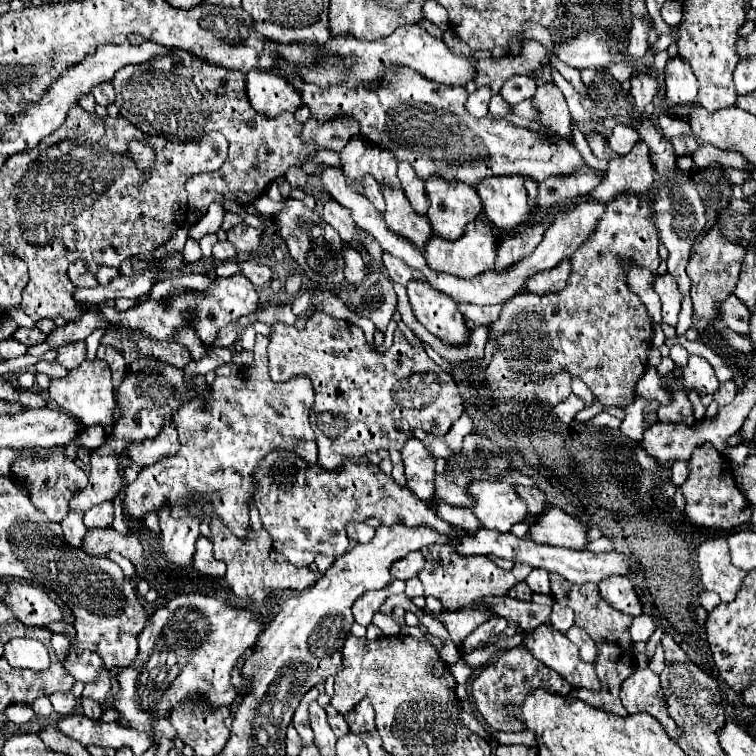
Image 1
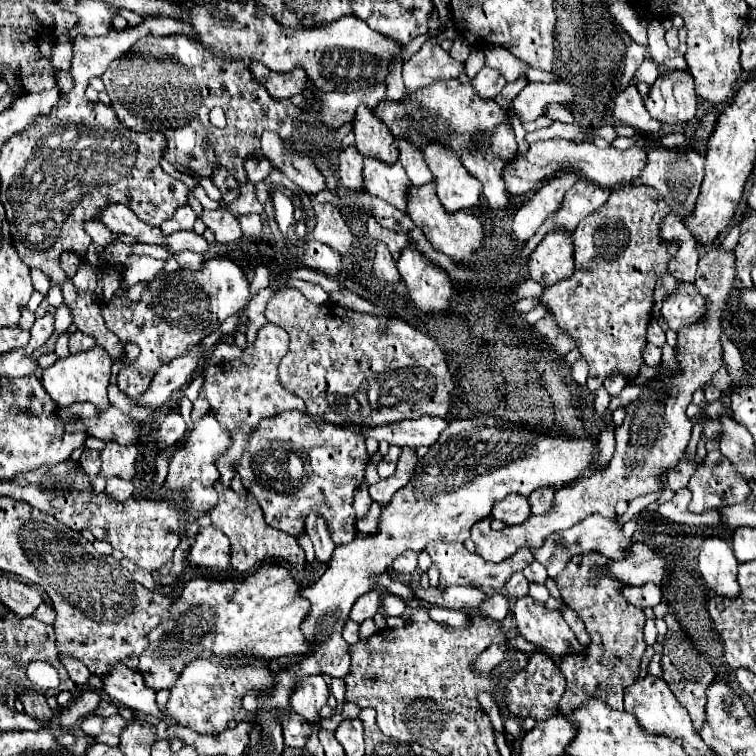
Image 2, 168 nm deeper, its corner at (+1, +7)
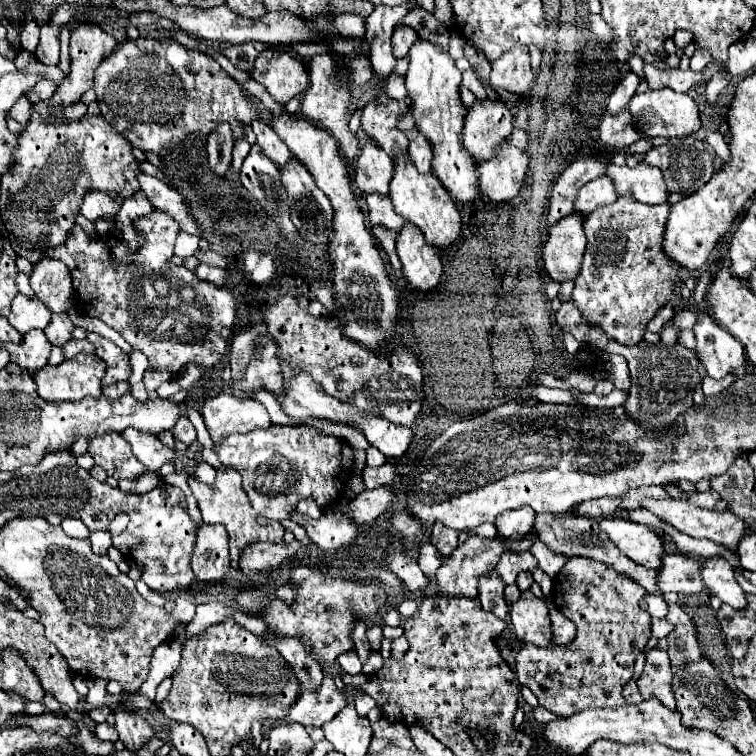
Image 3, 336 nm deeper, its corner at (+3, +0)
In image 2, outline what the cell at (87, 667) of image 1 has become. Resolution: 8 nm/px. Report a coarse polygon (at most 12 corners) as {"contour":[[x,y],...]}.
{"contour":[[117,663],[103,693],[111,701],[165,719],[141,673]]}

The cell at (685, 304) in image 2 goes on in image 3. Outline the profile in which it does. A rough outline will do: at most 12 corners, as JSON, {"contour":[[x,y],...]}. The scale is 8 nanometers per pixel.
{"contour":[[697,308],[695,352],[707,376],[747,374],[737,338]]}

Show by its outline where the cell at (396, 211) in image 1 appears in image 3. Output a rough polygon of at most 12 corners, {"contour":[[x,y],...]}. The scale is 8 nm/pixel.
{"contour":[[367,140],[355,160],[355,184],[389,196],[393,158]]}

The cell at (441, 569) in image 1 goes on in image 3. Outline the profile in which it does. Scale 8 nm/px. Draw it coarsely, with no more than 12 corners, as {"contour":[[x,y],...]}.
{"contour":[[507,552],[497,574],[513,584],[521,570],[531,572],[537,562],[531,552]]}

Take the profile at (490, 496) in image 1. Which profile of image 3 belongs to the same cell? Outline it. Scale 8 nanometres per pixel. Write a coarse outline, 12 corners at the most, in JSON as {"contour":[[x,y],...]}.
{"contour":[[529,506],[499,514],[501,536],[515,540],[533,530]]}

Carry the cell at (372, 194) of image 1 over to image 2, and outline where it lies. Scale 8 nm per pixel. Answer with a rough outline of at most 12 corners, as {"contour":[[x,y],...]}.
{"contour":[[353,145],[339,151],[339,183],[363,189],[363,155]]}

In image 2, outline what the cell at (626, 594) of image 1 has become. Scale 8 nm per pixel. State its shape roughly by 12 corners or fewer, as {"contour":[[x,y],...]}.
{"contour":[[645,583],[627,587],[625,599],[635,607],[659,605],[661,585]]}

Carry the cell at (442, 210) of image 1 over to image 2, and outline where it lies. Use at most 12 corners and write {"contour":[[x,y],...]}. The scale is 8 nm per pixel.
{"contour":[[431,143],[423,155],[447,211],[477,205],[481,183],[453,151]]}

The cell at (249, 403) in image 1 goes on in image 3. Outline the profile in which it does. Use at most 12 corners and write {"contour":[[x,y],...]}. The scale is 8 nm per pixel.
{"contour":[[259,334],[241,380],[229,386],[237,400],[265,390],[285,394],[279,344]]}

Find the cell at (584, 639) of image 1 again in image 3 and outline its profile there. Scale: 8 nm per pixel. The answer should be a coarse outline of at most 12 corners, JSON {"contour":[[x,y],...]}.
{"contour":[[549,604],[555,644],[569,646],[575,640],[575,624],[559,608]]}

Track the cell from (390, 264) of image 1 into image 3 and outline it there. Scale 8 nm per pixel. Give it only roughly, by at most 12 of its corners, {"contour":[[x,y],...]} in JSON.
{"contour":[[367,194],[369,222],[395,234],[405,220],[393,212],[389,198]]}

